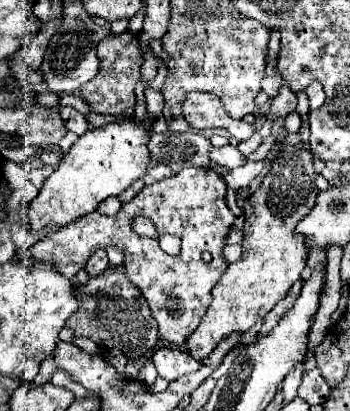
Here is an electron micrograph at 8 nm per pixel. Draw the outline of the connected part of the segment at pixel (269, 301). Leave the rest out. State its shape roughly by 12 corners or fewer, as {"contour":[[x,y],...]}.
{"contour":[[281,132],[243,206],[243,254],[187,350],[203,360],[281,302],[307,262],[313,154]]}

